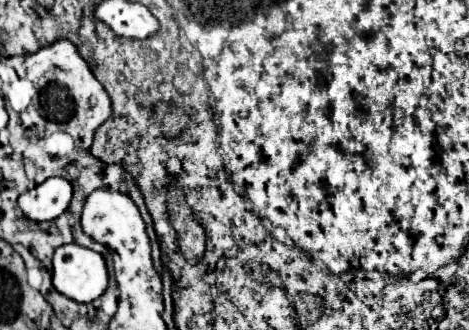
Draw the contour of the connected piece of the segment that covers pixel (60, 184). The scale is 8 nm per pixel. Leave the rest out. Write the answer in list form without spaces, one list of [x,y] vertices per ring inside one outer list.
[[[47,178],[43,184],[19,196],[21,212],[35,222],[47,222],[61,216],[71,202],[73,188],[65,178]]]

